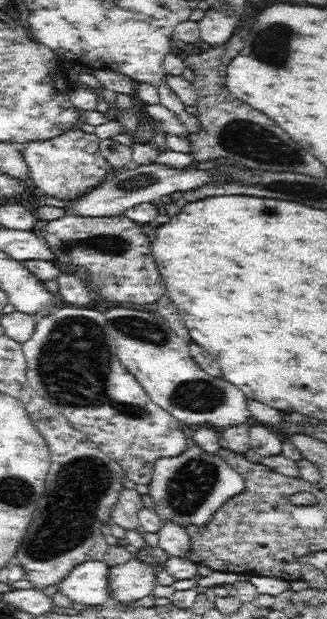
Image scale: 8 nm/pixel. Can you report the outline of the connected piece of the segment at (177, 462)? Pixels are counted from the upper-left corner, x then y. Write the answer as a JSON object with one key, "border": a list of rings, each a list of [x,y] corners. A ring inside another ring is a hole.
{"border":[[[188,446],[178,456],[163,456],[155,460],[153,478],[148,493],[154,501],[154,511],[162,522],[170,520],[187,527],[189,524],[205,525],[212,515],[230,498],[245,489],[244,478],[218,453],[208,453],[202,447]]]}

